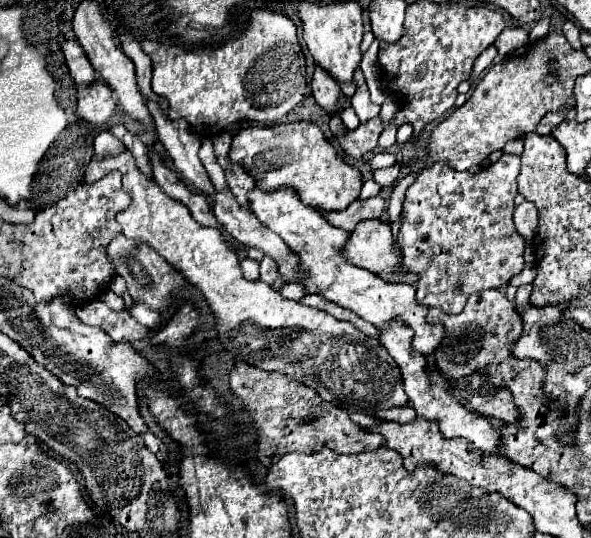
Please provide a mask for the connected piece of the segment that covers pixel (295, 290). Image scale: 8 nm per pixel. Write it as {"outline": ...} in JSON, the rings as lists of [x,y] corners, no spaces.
{"outline":[[[285,283],[285,285],[279,289],[279,293],[281,293],[281,295],[287,295],[287,297],[291,297],[291,299],[295,299],[295,301],[299,301],[299,297],[305,295],[305,289],[301,289],[301,287],[295,285],[295,283]]]}

